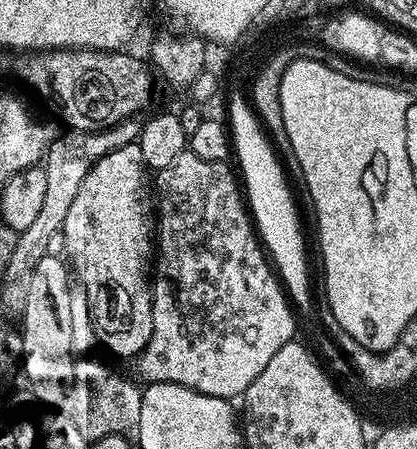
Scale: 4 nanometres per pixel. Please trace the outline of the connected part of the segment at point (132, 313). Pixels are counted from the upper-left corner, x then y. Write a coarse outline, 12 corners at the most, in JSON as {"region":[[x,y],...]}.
{"region":[[136,142],[83,178],[61,227],[93,334],[151,342],[155,204]]}

